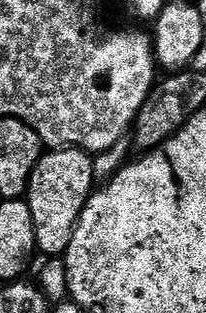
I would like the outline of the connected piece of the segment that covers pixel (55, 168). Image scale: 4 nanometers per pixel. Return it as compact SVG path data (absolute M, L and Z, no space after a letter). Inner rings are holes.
M78 147L51 149L41 156L37 169L33 169L25 198L33 213L36 248L47 257L66 256L69 241L73 241L77 221L96 186L95 163L91 159L94 158Z

